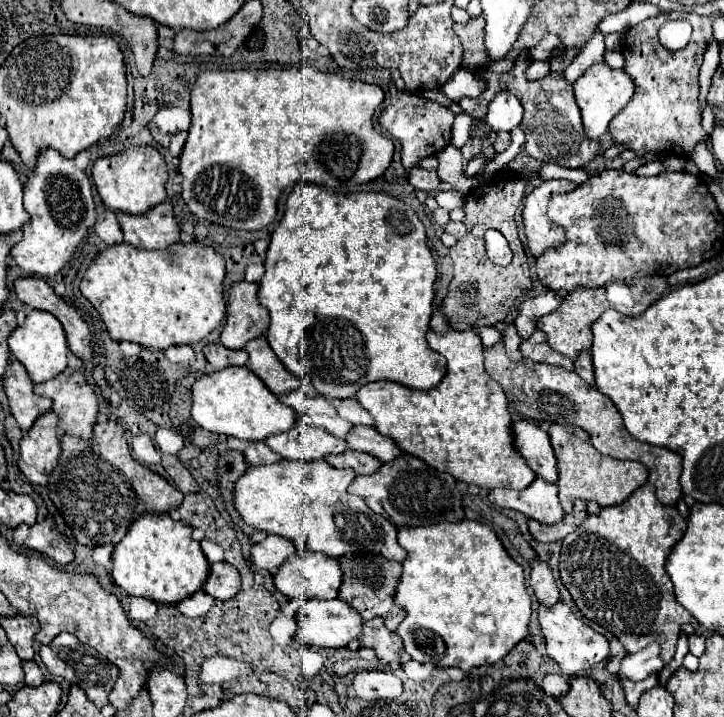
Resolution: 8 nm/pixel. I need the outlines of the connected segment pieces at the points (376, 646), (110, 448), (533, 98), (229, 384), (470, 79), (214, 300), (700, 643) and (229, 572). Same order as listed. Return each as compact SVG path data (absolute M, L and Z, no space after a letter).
M374 617L362 625L362 635L358 637L362 647L370 647L382 661L406 663L410 655L402 649L402 639L384 627L380 617Z
M98 421L92 439L62 435L60 449L58 463L48 477L48 495L80 545L116 545L140 515L168 513L170 507L182 503L178 489L132 459L126 431L116 421Z
M522 55L516 59L516 65L512 71L504 73L500 77L502 85L510 89L524 107L524 119L522 119L522 131L526 133L526 153L542 163L556 163L560 167L584 167L588 161L592 161L600 153L600 141L592 141L586 137L580 109L574 101L572 85L564 79L564 75L546 75L540 81L528 81L524 71L528 67L528 59Z
M226 367L210 375L202 375L194 381L190 399L190 415L202 429L244 441L264 441L268 435L288 431L298 417L298 413L282 405L248 367Z
M484 63L478 69L458 69L455 71L450 81L442 85L442 91L446 93L448 99L459 102L463 98L477 98L486 91L486 79L484 71L490 69L490 63Z
M178 241L162 251L148 251L130 247L128 243L118 243L100 251L98 257L90 263L80 281L80 293L96 307L108 329L108 335L114 341L134 341L138 345L162 351L172 345L192 345L222 325L226 315L222 297L224 275L224 259L210 245L200 241Z
M696 633L688 635L688 647L690 647L690 653L692 653L692 655L700 657L700 655L704 653L704 637L700 637L700 635L696 635Z
M226 561L214 563L214 565L210 565L210 573L208 573L208 579L202 589L204 589L204 593L212 595L214 599L230 599L240 589L240 575Z

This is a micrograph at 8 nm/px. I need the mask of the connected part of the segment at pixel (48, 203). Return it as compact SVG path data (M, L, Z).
M40 149L32 175L24 183L24 209L30 221L22 227L24 237L10 249L10 255L26 275L54 277L96 223L88 175L76 167L74 159L66 159L54 149Z

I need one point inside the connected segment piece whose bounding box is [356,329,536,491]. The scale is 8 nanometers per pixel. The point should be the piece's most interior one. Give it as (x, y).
(462, 426)

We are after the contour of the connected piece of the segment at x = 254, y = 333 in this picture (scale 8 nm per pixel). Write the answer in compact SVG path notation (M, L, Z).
M238 281L228 289L228 317L220 335L220 343L230 349L244 345L262 335L268 325L266 309L258 305L258 283Z

